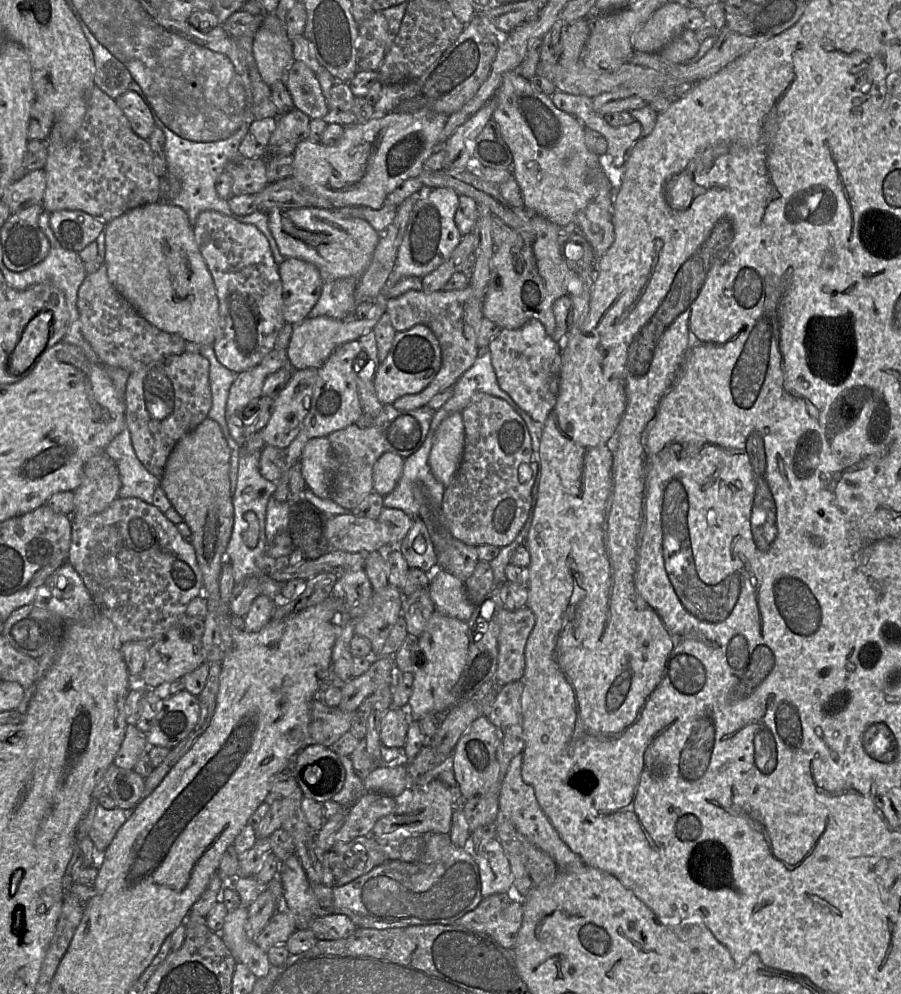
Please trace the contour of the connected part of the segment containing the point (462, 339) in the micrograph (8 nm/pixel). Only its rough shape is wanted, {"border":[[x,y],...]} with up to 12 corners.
{"border":[[470,285],[389,298],[397,332],[429,327],[441,366],[398,410],[423,407],[454,386],[480,354],[483,301]]}

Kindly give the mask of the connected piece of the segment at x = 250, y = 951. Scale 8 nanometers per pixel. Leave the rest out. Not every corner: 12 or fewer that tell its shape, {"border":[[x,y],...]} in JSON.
{"border":[[248,909],[225,917],[220,936],[257,978],[269,973],[267,953],[246,935]]}

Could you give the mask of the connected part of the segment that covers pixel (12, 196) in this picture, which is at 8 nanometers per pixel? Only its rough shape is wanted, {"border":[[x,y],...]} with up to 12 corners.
{"border":[[45,170],[30,171],[1,199],[13,214],[42,203]]}

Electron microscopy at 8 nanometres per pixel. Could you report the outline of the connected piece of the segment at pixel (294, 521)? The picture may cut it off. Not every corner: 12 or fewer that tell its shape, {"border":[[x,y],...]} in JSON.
{"border":[[305,497],[290,503],[288,530],[306,559],[331,548],[331,516]]}

